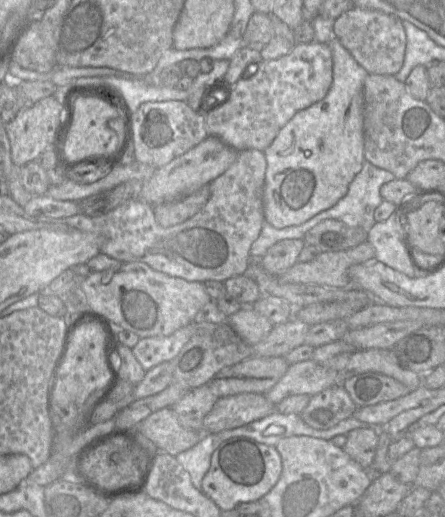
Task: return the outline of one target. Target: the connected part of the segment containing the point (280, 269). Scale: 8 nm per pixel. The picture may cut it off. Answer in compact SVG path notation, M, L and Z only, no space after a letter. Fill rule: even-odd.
M284 239L272 245L260 259L260 265L271 275L280 275L298 261L305 246L303 239Z

